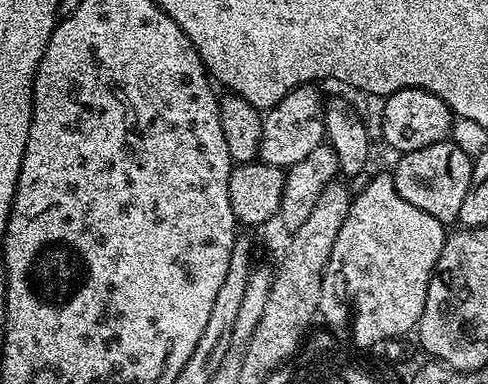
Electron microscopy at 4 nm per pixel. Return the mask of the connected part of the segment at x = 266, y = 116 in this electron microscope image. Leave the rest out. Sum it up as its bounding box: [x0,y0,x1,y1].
[258,84,325,168]

